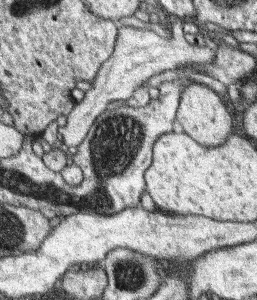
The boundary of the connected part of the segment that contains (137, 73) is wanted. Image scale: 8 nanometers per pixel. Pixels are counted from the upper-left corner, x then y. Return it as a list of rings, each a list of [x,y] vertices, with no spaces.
[[[122,26],[121,35],[117,37],[117,45],[110,59],[98,70],[98,75],[91,82],[92,88],[84,91],[85,96],[77,103],[74,110],[68,114],[64,128],[58,127],[59,137],[66,147],[78,146],[86,138],[96,119],[109,110],[112,102],[130,100],[134,90],[150,79],[150,75],[163,72],[166,69],[186,65],[209,64],[216,55],[208,46],[188,45],[186,41],[172,37],[169,34],[161,37],[156,32],[148,33],[132,26]]]

